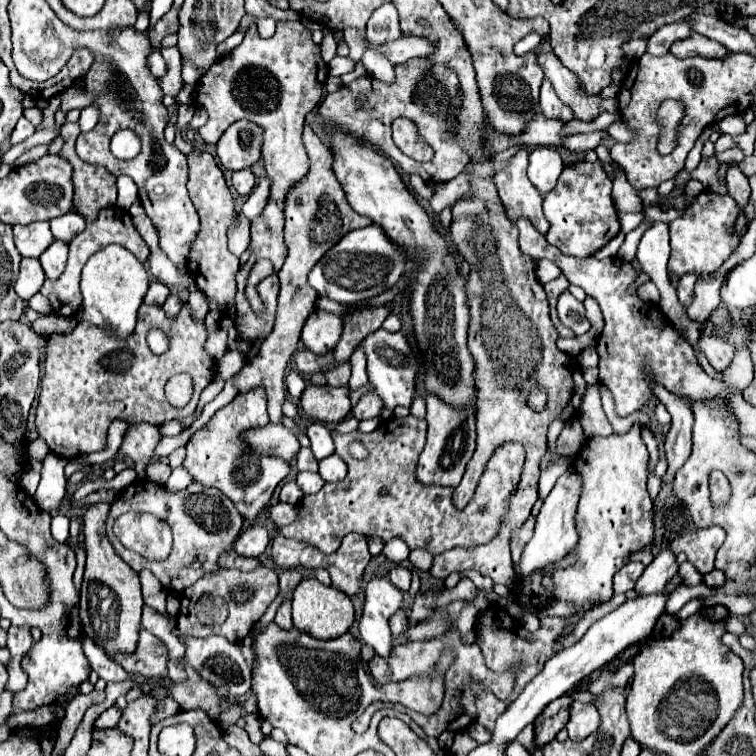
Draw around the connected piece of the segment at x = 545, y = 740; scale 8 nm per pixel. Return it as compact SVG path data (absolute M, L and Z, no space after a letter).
M565 694L561 698L553 700L543 710L543 714L535 720L535 748L543 748L545 744L549 744L557 736L557 732L561 728L565 728L571 702L573 700Z

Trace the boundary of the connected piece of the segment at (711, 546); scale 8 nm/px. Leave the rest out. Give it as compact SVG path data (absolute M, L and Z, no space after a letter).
M711 526L705 530L693 530L685 536L679 536L671 542L673 552L685 552L687 560L699 570L699 574L707 574L713 570L713 560L717 546L725 540L725 532L719 526Z

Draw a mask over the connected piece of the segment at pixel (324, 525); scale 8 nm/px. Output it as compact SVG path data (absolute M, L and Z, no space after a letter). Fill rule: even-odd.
M415 416L395 418L383 422L375 432L361 434L359 430L349 434L333 432L335 452L345 460L349 472L343 482L325 484L317 494L303 496L299 502L297 520L289 526L279 528L287 538L297 538L309 544L315 544L321 552L333 554L341 540L351 534L379 536L383 542L393 538L405 540L409 550L425 548L431 554L441 554L455 546L477 546L489 542L499 530L499 520L507 512L507 498L521 474L525 460L525 450L518 442L507 442L495 450L489 460L483 480L467 508L459 510L453 506L453 488L443 486L425 486L417 480L415 468L417 458L423 450L427 434L427 422ZM361 440L367 444L369 458L355 460L349 456L347 444Z

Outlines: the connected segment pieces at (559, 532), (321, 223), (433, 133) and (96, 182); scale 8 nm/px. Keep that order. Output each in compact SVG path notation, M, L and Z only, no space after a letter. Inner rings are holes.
M569 468L553 486L551 494L545 498L539 514L537 514L537 522L535 522L535 534L533 538L527 542L519 564L515 566L517 576L521 578L529 578L533 572L547 568L549 564L555 564L559 560L563 560L577 544L577 530L575 530L575 508L579 502L579 492L581 492L581 476L575 474L573 468Z
M311 132L303 134L303 146L309 156L309 172L303 180L299 180L289 192L285 200L285 246L287 246L287 260L279 272L281 278L281 292L279 292L279 306L273 332L263 340L259 354L249 360L239 374L233 376L233 384L239 394L245 394L253 388L263 388L267 394L269 418L275 424L281 424L283 410L281 404L285 400L285 368L291 356L299 348L299 336L305 320L315 310L315 300L319 298L315 288L307 282L307 274L311 268L351 230L365 228L373 224L367 216L357 214L349 202L345 200L345 192L337 182L329 156L329 148Z
M415 58L415 60L407 60L407 64L399 64L395 66L395 74L397 74L397 80L395 84L383 84L379 80L375 80L371 74L351 82L349 86L341 86L335 94L329 94L323 104L319 106L319 116L323 122L329 122L329 124L335 124L335 126L341 126L345 130L349 130L355 138L361 138L363 142L367 144L373 144L377 146L377 150L381 150L385 156L389 156L391 160L395 160L403 172L407 176L411 174L419 174L427 184L437 184L437 182L449 182L451 178L455 178L457 174L463 172L465 164L467 164L467 156L463 154L463 148L455 146L455 142L451 140L451 124L455 124L455 112L459 112L459 104L461 104L461 98L459 98L459 80L455 76L455 72L451 72L447 66L431 66L427 64L427 60L423 58ZM359 96L365 96L365 102L359 104L357 98ZM395 118L409 118L415 126L417 126L417 132L419 132L419 138L423 142L427 142L433 150L435 150L435 156L431 162L415 162L411 160L409 156L405 156L391 140L391 122Z
M65 124L61 128L63 148L59 152L61 158L65 158L73 166L73 186L75 186L75 208L85 214L89 220L95 220L99 208L113 206L117 200L117 186L115 176L95 164L83 162L75 152L75 140L79 136L77 124Z

